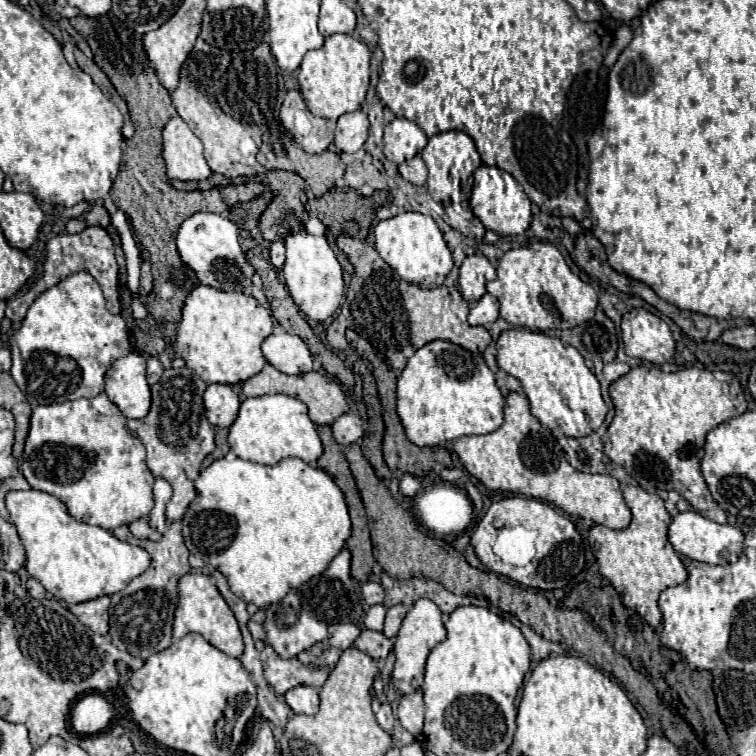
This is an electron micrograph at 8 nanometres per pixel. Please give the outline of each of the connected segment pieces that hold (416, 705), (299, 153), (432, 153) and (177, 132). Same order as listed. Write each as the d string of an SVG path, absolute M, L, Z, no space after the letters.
M416 690L414 694L406 694L400 698L398 706L398 720L400 724L412 734L412 736L422 736L422 726L424 726L424 700L422 692Z
M294 144L286 150L286 156L292 164L290 170L300 174L308 182L314 196L322 196L324 192L328 192L336 184L336 180L344 176L346 170L340 156L330 150L322 154L306 154Z
M450 130L450 132L442 132L436 134L428 140L426 148L420 152L420 156L424 158L426 166L428 166L428 192L430 196L448 206L448 204L461 203L468 201L471 195L472 174L474 170L482 164L480 154L474 146L474 140L460 132L460 130Z
M174 116L164 128L164 162L168 178L206 180L212 174L202 154L202 142L180 116Z

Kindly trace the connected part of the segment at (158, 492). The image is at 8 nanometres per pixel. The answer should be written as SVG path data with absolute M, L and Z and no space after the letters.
M164 478L154 480L154 496L156 496L156 506L152 508L152 514L164 514L166 504L168 504L168 500L172 496L172 488Z

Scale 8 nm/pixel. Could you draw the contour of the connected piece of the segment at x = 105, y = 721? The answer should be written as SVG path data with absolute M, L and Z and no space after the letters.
M102 694L82 696L72 710L72 728L78 734L96 734L104 730L116 716L116 704Z

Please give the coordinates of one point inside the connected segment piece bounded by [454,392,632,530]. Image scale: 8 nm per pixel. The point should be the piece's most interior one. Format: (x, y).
(522, 456)

